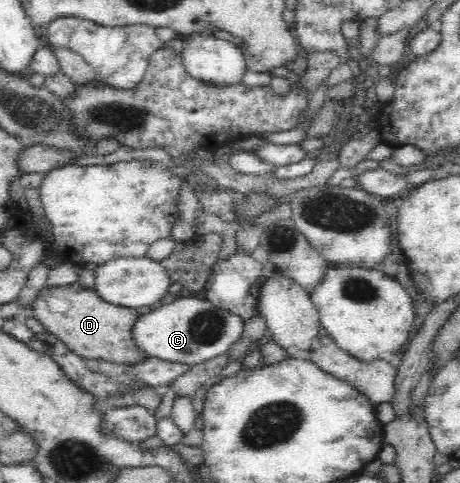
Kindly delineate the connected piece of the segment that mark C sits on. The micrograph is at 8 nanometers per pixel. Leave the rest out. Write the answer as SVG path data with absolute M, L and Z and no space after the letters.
M186 293L168 305L139 314L132 327L132 338L147 356L194 366L228 351L228 347L242 337L244 324L240 315L216 308L203 295Z

